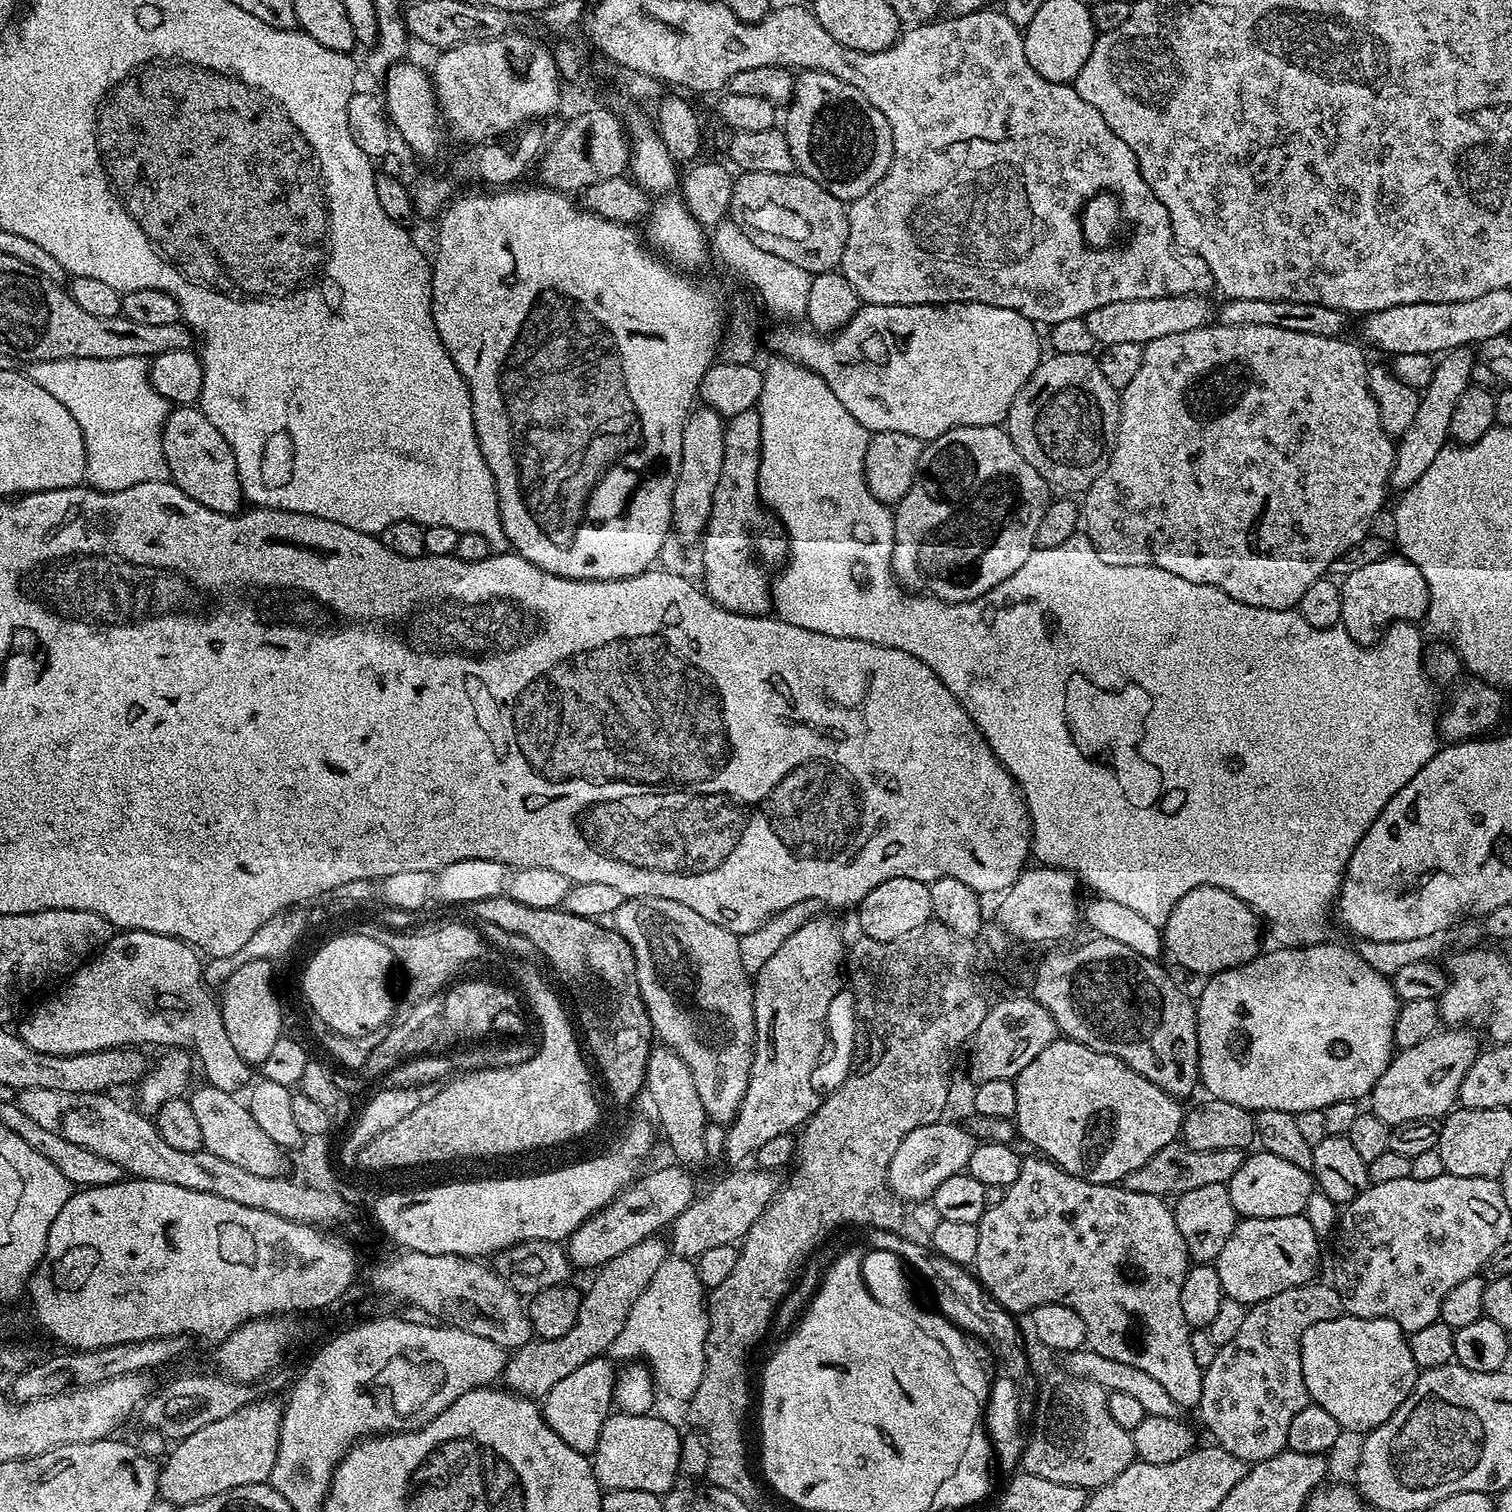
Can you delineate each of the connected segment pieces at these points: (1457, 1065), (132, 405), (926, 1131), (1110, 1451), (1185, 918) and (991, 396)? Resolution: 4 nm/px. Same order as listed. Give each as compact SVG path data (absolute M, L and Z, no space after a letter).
M1456 1026L1451 1030L1437 1031L1436 1035L1428 1036L1422 1042L1418 1042L1418 1046L1399 1049L1386 1066L1382 1078L1378 1078L1378 1082L1371 1090L1370 1111L1378 1118L1382 1118L1382 1122L1386 1122L1389 1126L1415 1120L1435 1121L1437 1118L1447 1116L1457 1103L1462 1078L1466 1078L1466 1070L1470 1070L1470 1066L1476 1061L1478 1055L1476 1036L1472 1032L1475 1031L1464 1026Z
M143 356L38 360L27 365L26 375L34 382L38 382L38 386L42 386L42 390L47 390L49 394L54 394L54 398L58 398L58 402L62 402L62 406L66 406L66 410L70 410L70 414L74 414L74 422L78 422L78 426L82 426L82 434L86 442L86 480L91 487L96 488L99 492L117 492L118 490L126 490L130 486L138 486L142 482L171 481L172 479L170 466L166 462L164 451L162 450L162 430L170 411L170 405L166 398L162 398L162 394L158 394L158 390L154 390L154 386L148 377L148 366L149 361Z
M937 1122L918 1126L918 1130L910 1130L906 1138L894 1150L888 1166L888 1186L893 1196L901 1201L927 1201L946 1182L946 1178L961 1175L970 1162L970 1154L974 1147L974 1137L967 1127L959 1128L956 1124Z
M1057 1370L1038 1384L1036 1403L1031 1413L1030 1431L1026 1436L1023 1471L1038 1474L1038 1478L1050 1478L1050 1482L1062 1482L1066 1486L1078 1486L1095 1490L1114 1482L1122 1470L1129 1468L1136 1460L1136 1451L1131 1431L1118 1426L1106 1407L1106 1389L1100 1384L1088 1382L1086 1378L1074 1378L1069 1372Z
M1194 887L1179 899L1162 929L1165 953L1182 968L1201 976L1216 975L1248 964L1259 955L1260 923L1257 913L1221 887Z
M861 303L860 308L852 315L850 322L846 327L840 329L838 332L831 333L827 336L821 334L815 330L809 330L807 327L796 328L800 326L788 326L792 328L780 328L772 336L772 344L785 356L785 361L795 362L802 365L813 376L821 376L826 382L826 386L830 391L835 394L835 396L842 402L842 406L846 406L846 410L850 410L850 414L854 417L858 423L860 423L863 428L868 429L869 433L873 432L902 432L904 434L910 434L914 438L923 440L925 442L939 441L942 434L946 434L951 430L951 428L961 428L962 426L990 426L995 424L997 426L1003 425L1008 418L1008 411L1016 395L1020 393L1020 388L1028 379L1032 377L1032 371L1035 370L1042 359L1042 353L1040 353L1040 340L1042 344L1042 336L1040 336L1036 331L1038 331L1037 325L1033 321L1027 320L1020 312L1015 312L1014 310L1006 310L1005 308L999 308L998 306L990 306L989 304L950 304L947 306L937 306L935 304L866 304Z

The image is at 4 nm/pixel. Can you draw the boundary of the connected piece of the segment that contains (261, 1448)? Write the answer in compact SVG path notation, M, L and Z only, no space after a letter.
M256 1398L252 1403L234 1410L234 1414L226 1414L226 1418L218 1418L218 1422L202 1426L202 1430L194 1430L194 1434L190 1434L173 1447L176 1449L169 1454L168 1461L159 1469L159 1499L173 1506L193 1504L214 1494L222 1494L231 1488L265 1483L273 1475L276 1467L281 1415L282 1408L279 1403L276 1405L272 1400Z

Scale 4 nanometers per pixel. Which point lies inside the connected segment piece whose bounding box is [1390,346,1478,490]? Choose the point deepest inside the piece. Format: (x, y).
(1418, 445)

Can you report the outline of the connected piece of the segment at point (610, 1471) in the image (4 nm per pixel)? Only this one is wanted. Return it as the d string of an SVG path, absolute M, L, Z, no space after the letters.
M617 1411L609 1415L602 1426L602 1434L598 1434L598 1446L591 1453L592 1471L596 1474L596 1481L601 1489L611 1490L646 1490L650 1494L663 1497L677 1487L676 1475L681 1475L680 1469L680 1444L681 1433L676 1433L676 1428L668 1420L663 1420L655 1414L632 1416L630 1413Z

